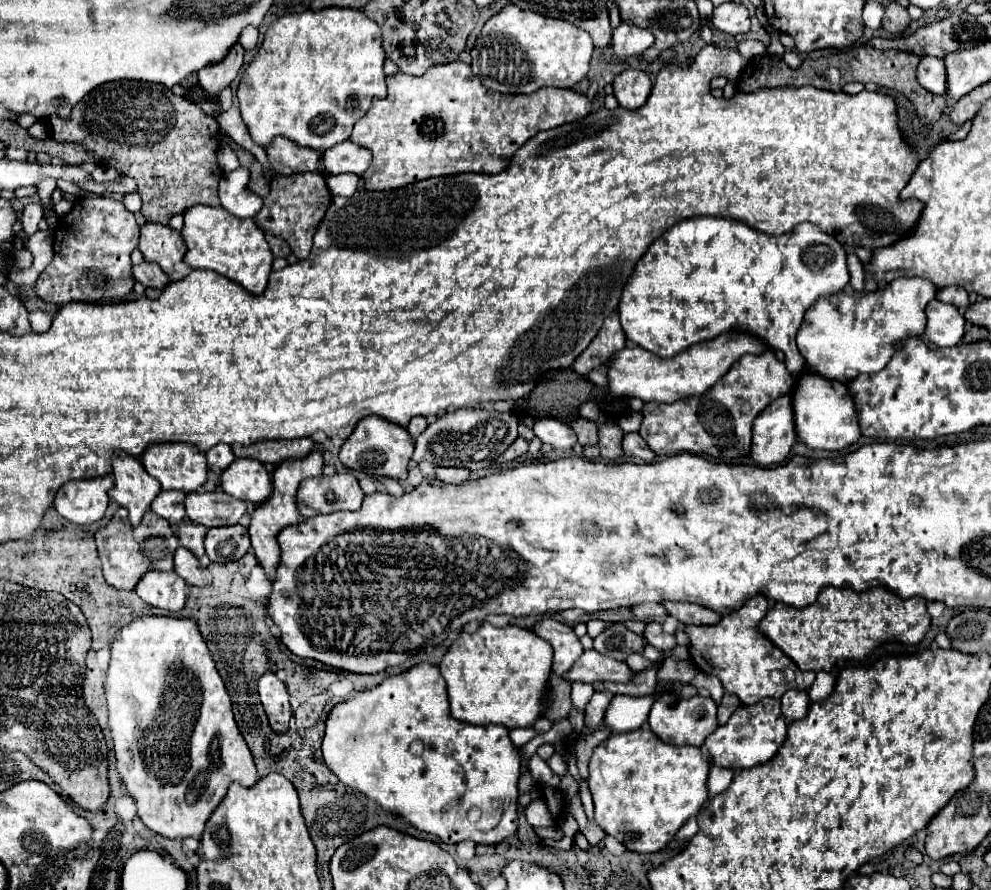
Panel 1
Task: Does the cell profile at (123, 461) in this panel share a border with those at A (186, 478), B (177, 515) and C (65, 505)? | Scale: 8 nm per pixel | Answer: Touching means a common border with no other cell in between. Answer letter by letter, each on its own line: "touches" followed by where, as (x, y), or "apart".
A: touches (150, 474)
B: touches (155, 499)
C: touches (111, 487)

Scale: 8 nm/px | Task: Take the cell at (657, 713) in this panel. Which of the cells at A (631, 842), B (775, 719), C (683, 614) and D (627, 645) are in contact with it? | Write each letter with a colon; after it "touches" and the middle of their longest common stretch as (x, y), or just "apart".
A: touches (672, 744)
B: touches (709, 734)
C: apart
D: apart

